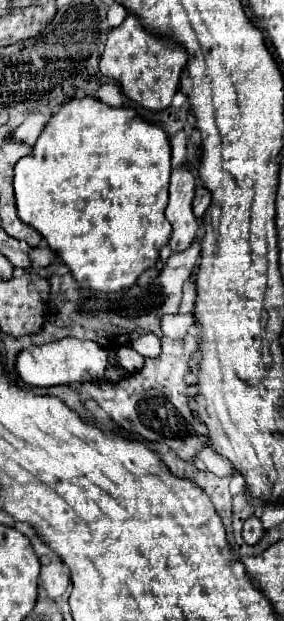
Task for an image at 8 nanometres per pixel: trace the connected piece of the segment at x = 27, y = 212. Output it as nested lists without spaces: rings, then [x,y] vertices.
[[[92,96],[72,98],[48,120],[32,152],[16,164],[18,216],[44,236],[82,288],[118,292],[134,286],[138,276],[156,264],[160,248],[170,240],[172,226],[164,218],[170,172],[170,142],[160,126],[144,122],[134,108],[112,108]]]

